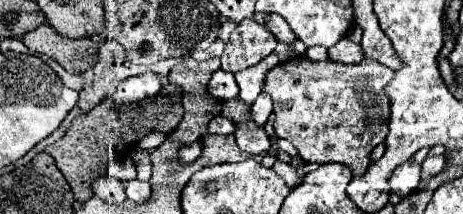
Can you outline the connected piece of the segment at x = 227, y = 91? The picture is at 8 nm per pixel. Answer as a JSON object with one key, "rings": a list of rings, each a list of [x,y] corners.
{"rings":[[[216,71],[208,83],[208,95],[216,101],[228,101],[238,95],[238,83],[232,73],[226,71]]]}

